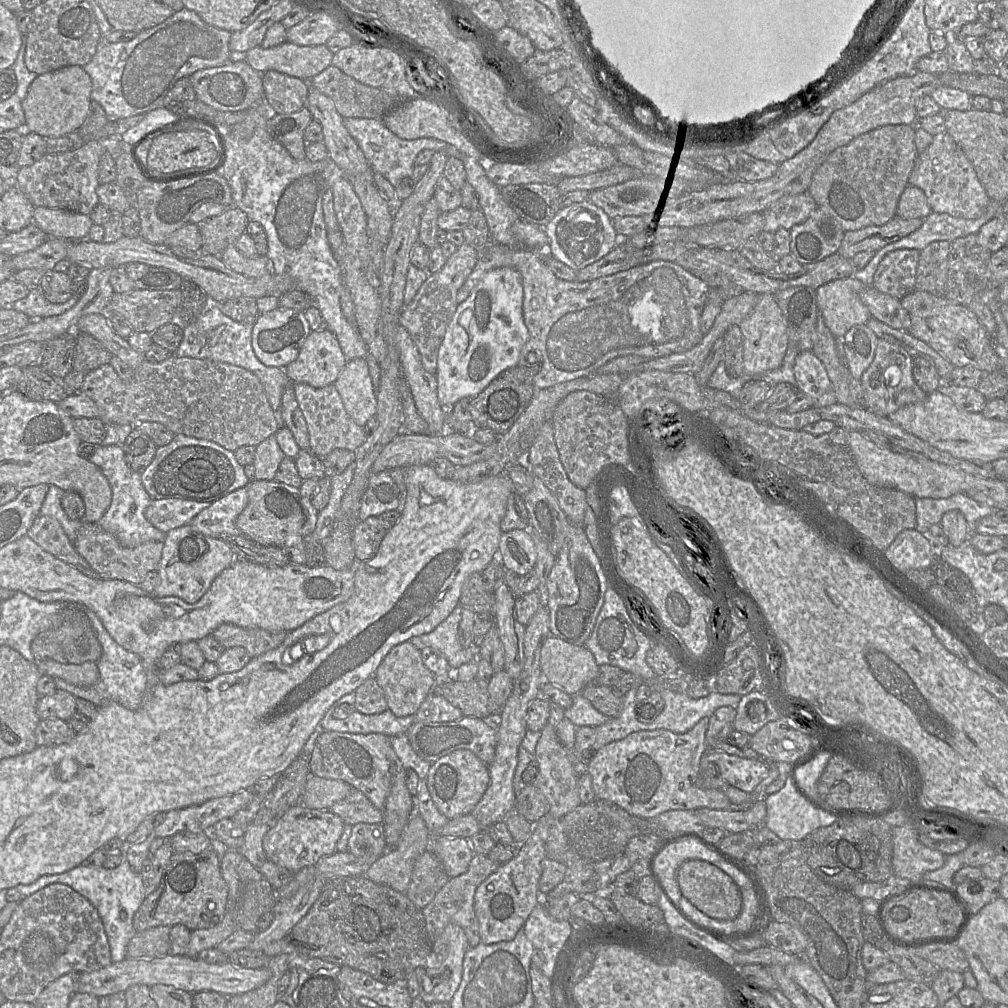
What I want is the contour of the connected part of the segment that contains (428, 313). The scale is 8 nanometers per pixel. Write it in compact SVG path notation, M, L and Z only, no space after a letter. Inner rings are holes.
M464 243L446 260L444 266L435 273L429 273L414 299L404 306L400 325L410 334L427 372L436 376L438 351L447 327L458 307L457 293L473 271L478 261L479 250Z

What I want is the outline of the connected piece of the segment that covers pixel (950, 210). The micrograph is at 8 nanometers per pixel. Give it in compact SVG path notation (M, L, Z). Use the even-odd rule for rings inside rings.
M947 132L934 135L932 143L918 155L909 184L923 190L932 212L953 217L979 218L991 202L971 161Z

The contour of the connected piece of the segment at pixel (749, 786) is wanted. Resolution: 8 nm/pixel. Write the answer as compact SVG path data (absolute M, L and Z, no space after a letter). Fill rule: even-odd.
M708 749L708 760L718 766L721 776L731 786L747 793L752 793L756 786L768 776L767 765L755 759Z

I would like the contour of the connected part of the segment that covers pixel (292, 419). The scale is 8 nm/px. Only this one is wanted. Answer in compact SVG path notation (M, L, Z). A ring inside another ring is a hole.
M289 386L283 393L281 410L284 426L290 429L301 449L309 450L310 442L306 420L299 408L292 386Z

